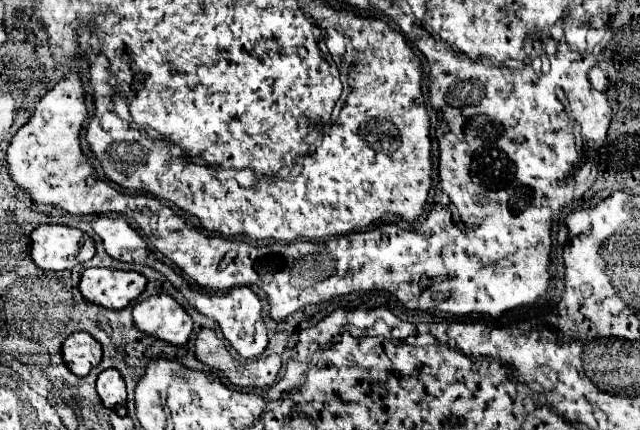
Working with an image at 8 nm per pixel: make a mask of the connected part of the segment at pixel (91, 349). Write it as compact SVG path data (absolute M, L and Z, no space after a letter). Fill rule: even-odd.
M73 333L63 341L61 355L69 371L77 377L85 377L101 361L101 345L87 333Z

